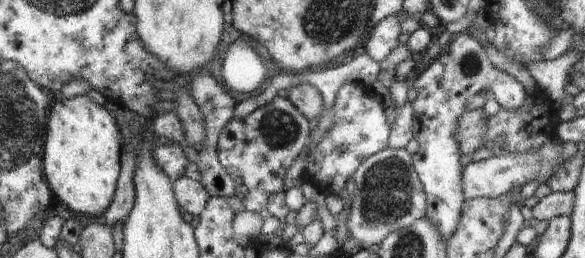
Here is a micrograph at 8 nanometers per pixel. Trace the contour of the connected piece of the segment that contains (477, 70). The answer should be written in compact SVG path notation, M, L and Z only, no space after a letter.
M467 32L452 38L447 48L435 57L433 64L417 77L414 88L417 94L416 100L412 102L412 132L419 144L418 152L412 155L414 170L427 198L425 216L436 225L446 242L456 230L461 206L465 201L461 189L461 152L454 133L459 118L464 114L466 101L488 89L502 109L517 111L526 100L527 92L512 75L495 68L484 47Z

